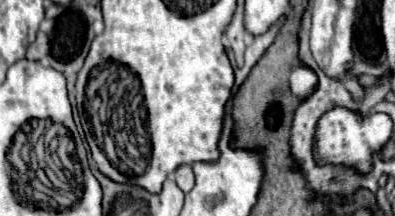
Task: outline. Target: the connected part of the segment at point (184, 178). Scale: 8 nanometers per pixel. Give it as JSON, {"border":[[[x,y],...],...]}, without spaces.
{"border":[[[183,164],[183,166],[179,166],[179,168],[175,170],[175,182],[177,182],[177,186],[179,186],[183,192],[189,192],[189,190],[193,188],[195,176],[193,176],[193,170],[191,170],[189,164]]]}

